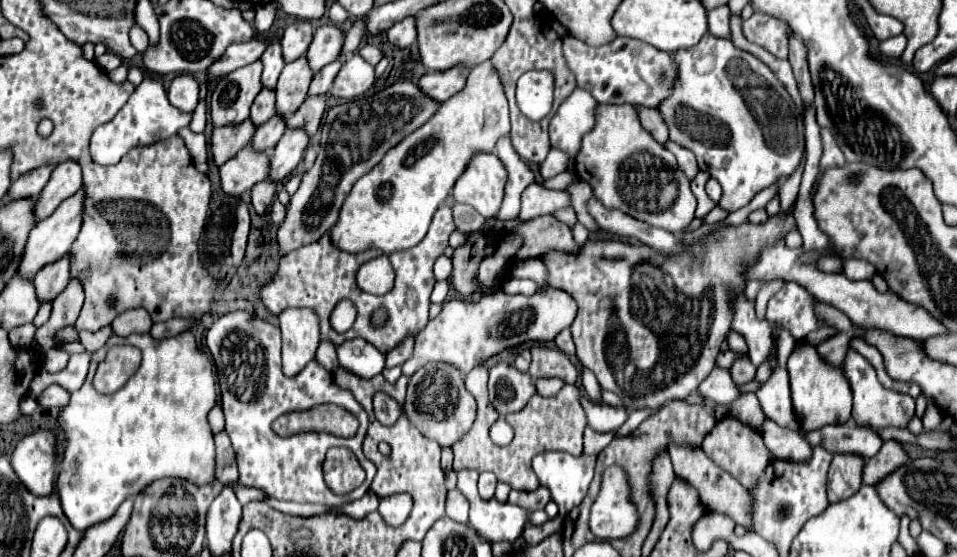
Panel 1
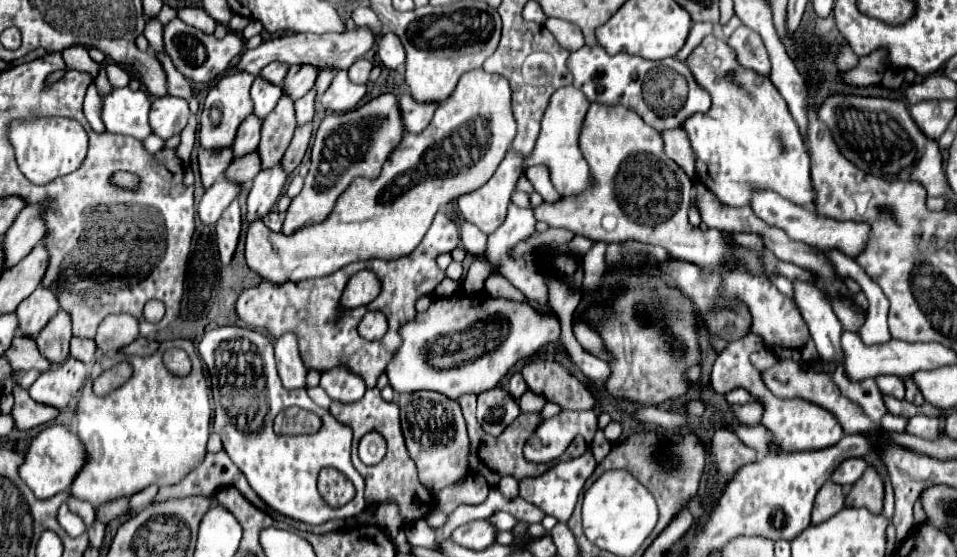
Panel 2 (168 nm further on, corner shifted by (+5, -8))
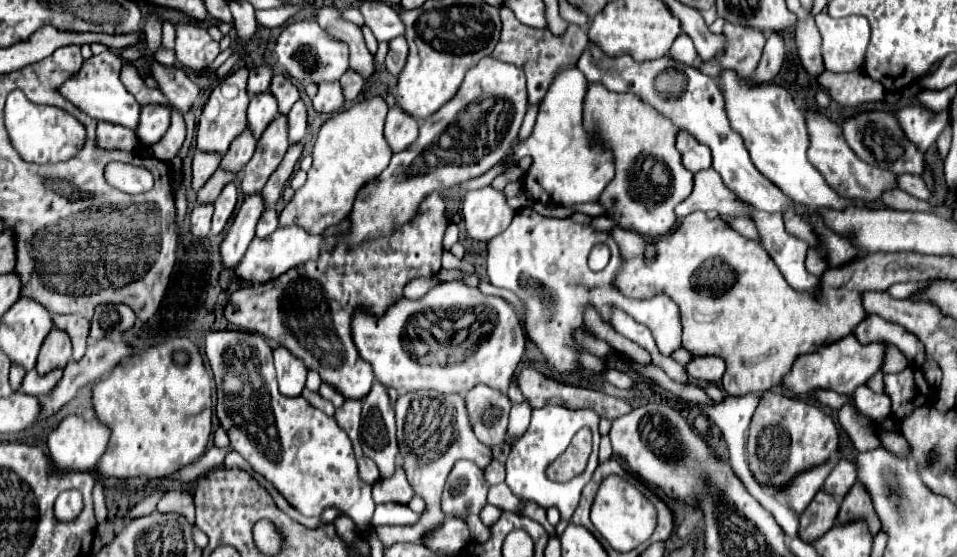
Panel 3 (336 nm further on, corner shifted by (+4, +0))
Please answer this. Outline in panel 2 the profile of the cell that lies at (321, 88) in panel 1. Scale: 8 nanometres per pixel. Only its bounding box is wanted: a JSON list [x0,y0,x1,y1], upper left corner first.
[295,89,315,127]

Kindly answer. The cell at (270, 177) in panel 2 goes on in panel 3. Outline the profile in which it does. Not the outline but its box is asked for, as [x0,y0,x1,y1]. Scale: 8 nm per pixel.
[220,193,264,269]

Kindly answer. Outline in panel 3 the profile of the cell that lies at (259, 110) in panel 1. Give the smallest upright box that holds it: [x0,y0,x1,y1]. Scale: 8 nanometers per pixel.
[220,129,256,173]

